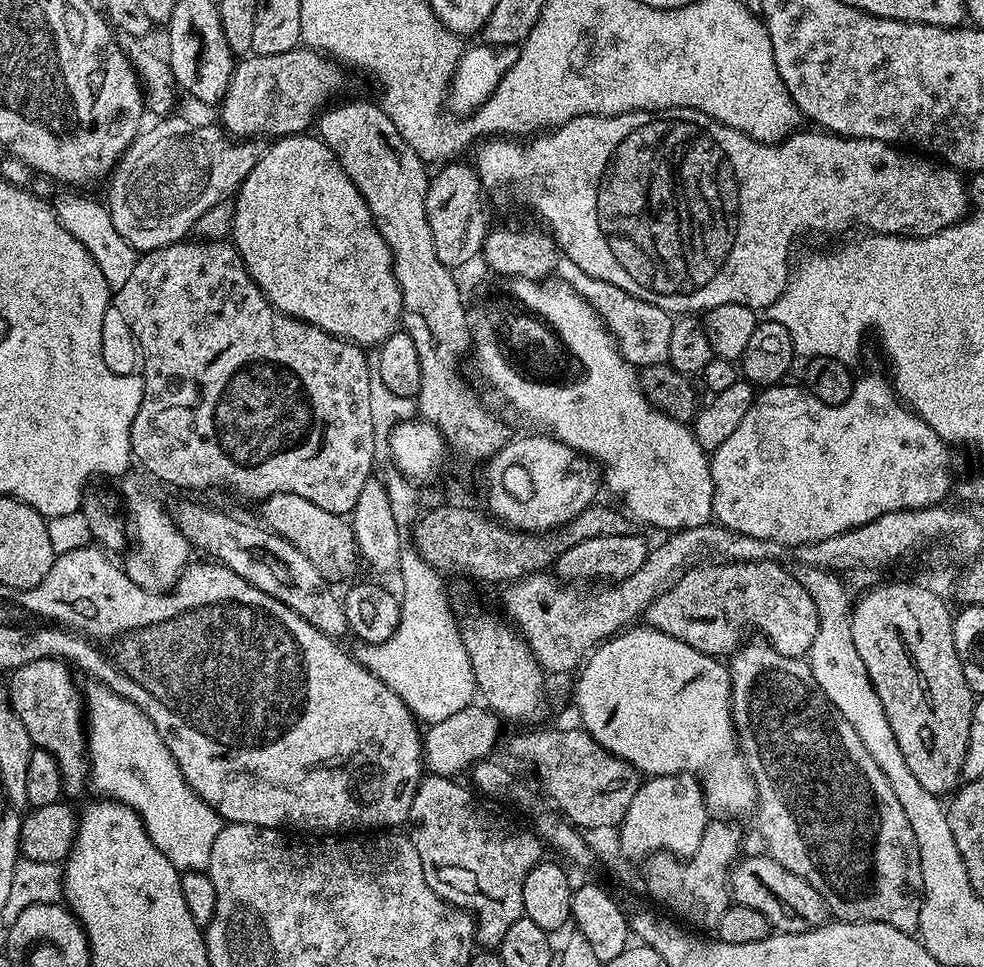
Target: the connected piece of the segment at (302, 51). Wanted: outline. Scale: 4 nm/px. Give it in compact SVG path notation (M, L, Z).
M298 46L294 50L290 50L286 54L266 54L265 56L258 56L255 54L249 55L247 58L241 59L239 61L239 63L237 63L235 65L235 67L233 67L233 69L232 69L232 77L230 78L230 82L228 83L228 89L226 90L226 94L224 95L224 99L221 100L218 105L218 111L220 111L220 120L221 120L221 121L219 120L219 123L222 125L224 131L227 132L228 135L233 138L265 138L264 136L272 136L272 137L268 137L268 138L279 138L282 136L301 135L301 133L303 133L305 131L305 129L307 129L304 127L306 127L307 124L311 122L311 120L313 123L313 121L315 121L317 119L318 113L321 111L321 109L323 109L325 107L325 105L327 105L329 103L329 101L331 101L333 98L336 98L336 97L331 98L331 96L336 96L339 94L340 87L342 87L344 84L344 75L346 75L346 72L345 72L345 69L343 67L341 67L341 65L337 64L335 60L325 56L324 53L322 53L322 52L315 52L313 50L313 48L305 48L303 46Z

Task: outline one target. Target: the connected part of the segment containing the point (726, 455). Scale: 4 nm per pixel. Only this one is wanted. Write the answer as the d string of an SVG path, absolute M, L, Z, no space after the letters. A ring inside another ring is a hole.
M864 376L855 381L852 385L850 398L841 404L823 404L818 397L809 394L803 387L791 388L788 382L779 386L768 386L764 392L753 399L750 410L738 422L734 434L722 442L711 453L710 463L712 466L712 514L715 523L728 528L731 532L741 532L750 538L762 538L770 540L781 546L799 546L818 542L822 538L830 538L834 534L842 534L851 528L862 526L866 522L872 522L874 518L882 518L882 514L901 512L907 508L930 508L939 505L948 496L948 491L953 491L954 480L948 477L948 456L946 445L940 437L930 430L926 421L921 420L899 396L896 395L893 385L887 379L880 376Z

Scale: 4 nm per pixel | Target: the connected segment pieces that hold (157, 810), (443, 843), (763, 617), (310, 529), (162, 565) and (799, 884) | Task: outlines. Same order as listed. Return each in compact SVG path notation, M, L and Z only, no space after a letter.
M92 682L86 688L86 756L90 761L90 784L100 791L101 797L117 800L134 809L142 818L154 846L170 858L181 872L204 872L210 862L210 850L214 850L214 838L218 838L222 821L219 814L188 785L174 762L174 754L162 742L154 722L134 702L122 698L105 684Z
M425 775L416 788L406 824L412 827L410 839L414 850L418 850L418 858L422 858L422 874L430 890L434 890L434 894L441 896L446 903L471 912L476 921L475 943L481 949L492 950L499 946L502 938L506 938L506 930L510 930L510 926L524 915L522 886L526 882L526 874L541 863L542 841L535 831L519 828L506 817L491 812L487 808L489 805L481 802L471 787L463 788L456 783L460 782L447 776Z
M759 560L758 562L700 562L680 573L671 586L650 602L646 611L647 627L657 628L662 634L670 634L670 638L678 638L678 642L686 642L686 646L694 646L707 656L717 658L731 657L740 647L743 634L747 628L757 628L759 635L771 644L778 654L807 657L811 643L819 630L818 610L811 600L811 594L799 585L787 567L780 562Z
M274 494L259 505L259 519L271 532L277 532L286 542L298 546L310 562L318 568L324 579L329 582L344 580L358 565L356 539L351 523L345 517L334 514L330 510L322 510L322 506L314 506L306 498L298 494Z
M125 475L120 482L132 514L130 522L133 536L132 547L127 549L126 562L123 561L122 566L127 576L140 588L151 592L165 592L172 586L176 576L188 566L192 558L192 547L188 539L181 534L173 515L167 512L161 498L132 475Z
M767 854L746 856L730 873L730 896L735 903L758 910L776 932L808 932L829 919L830 913L822 894L818 894L810 882L798 878L798 874L790 874L786 866Z

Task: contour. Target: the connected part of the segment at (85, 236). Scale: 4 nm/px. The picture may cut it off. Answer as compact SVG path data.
M76 190L60 191L64 192L58 193L50 200L58 222L67 232L74 234L74 238L78 238L82 246L86 246L98 270L102 270L102 278L106 278L109 289L115 290L126 286L130 273L134 271L138 253L134 246L130 246L130 242L126 242L126 238L122 238L122 234L118 234L118 229L114 227L114 218L108 212L107 203L100 201L99 204L98 201L91 200L88 196L79 196L76 193L79 191Z

